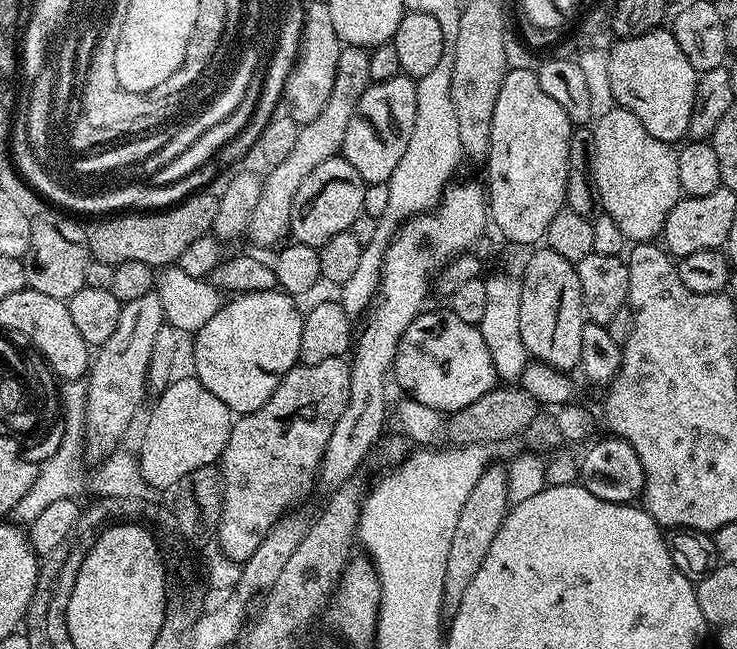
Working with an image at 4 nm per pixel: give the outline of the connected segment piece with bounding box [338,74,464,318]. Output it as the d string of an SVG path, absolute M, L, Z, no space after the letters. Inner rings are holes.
M448 74L440 75L421 76L416 80L418 106L414 114L414 134L410 134L406 154L402 154L398 167L388 179L390 199L386 205L386 214L378 217L374 238L370 238L370 242L364 245L362 258L354 274L345 284L339 285L338 299L350 317L359 318L360 315L363 317L371 309L376 292L380 289L384 251L388 249L388 243L396 235L397 228L405 220L411 220L421 212L431 212L443 198L445 188L453 183L457 175L456 167L459 166L460 160L462 161L464 147L458 134L458 114L454 111L452 78Z

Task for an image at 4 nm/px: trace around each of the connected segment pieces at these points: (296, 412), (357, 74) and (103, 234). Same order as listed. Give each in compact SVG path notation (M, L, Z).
M343 356L326 358L321 364L300 364L285 374L278 390L270 394L266 406L240 416L233 423L230 438L218 461L224 501L215 535L215 539L220 540L219 551L229 559L248 560L281 516L299 505L296 503L311 490L312 484L314 488L320 464L324 461L326 442L330 442L330 434L334 434L342 410L346 410L351 377L349 361Z
M341 47L338 70L334 74L334 90L330 90L330 99L326 102L326 107L322 109L322 114L318 114L318 118L314 118L309 124L301 127L291 154L263 177L254 214L250 214L247 239L252 239L254 243L261 244L264 248L273 247L272 249L283 245L289 239L290 210L294 202L294 194L298 194L298 186L302 186L304 176L310 174L314 166L326 162L340 152L342 142L346 138L346 126L350 126L350 118L354 118L358 98L362 98L362 94L366 94L368 85L373 83L370 78L368 53L367 48Z
M201 190L163 210L132 210L127 214L120 214L124 216L109 215L88 232L91 259L113 266L135 260L146 263L155 270L175 265L186 246L193 244L197 238L211 233L214 214L218 214L219 200L219 195L215 191L212 193L212 190Z

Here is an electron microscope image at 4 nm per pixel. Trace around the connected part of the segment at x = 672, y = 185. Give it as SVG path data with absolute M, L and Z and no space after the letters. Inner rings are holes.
M612 107L608 113L598 116L592 133L592 181L596 183L599 207L618 222L629 242L655 241L663 233L670 210L682 198L677 149L654 138L630 110L621 107Z

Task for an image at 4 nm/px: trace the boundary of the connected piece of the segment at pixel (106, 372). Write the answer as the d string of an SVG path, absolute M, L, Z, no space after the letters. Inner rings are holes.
M150 291L121 307L114 334L95 349L86 377L88 393L84 407L86 444L91 451L93 448L104 454L114 446L112 444L117 445L133 417L134 408L145 403L144 392L149 391L147 366L153 353L154 338L164 323L162 302L155 291Z

